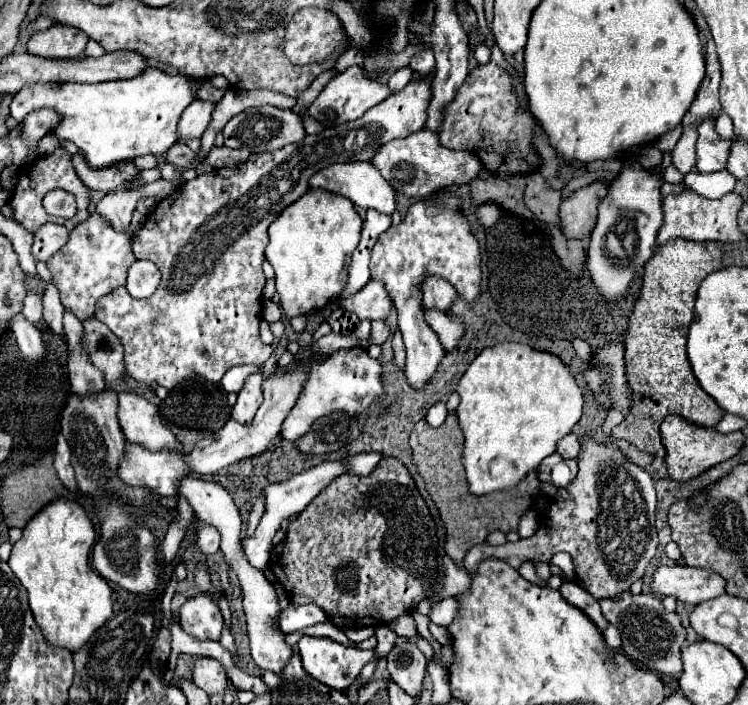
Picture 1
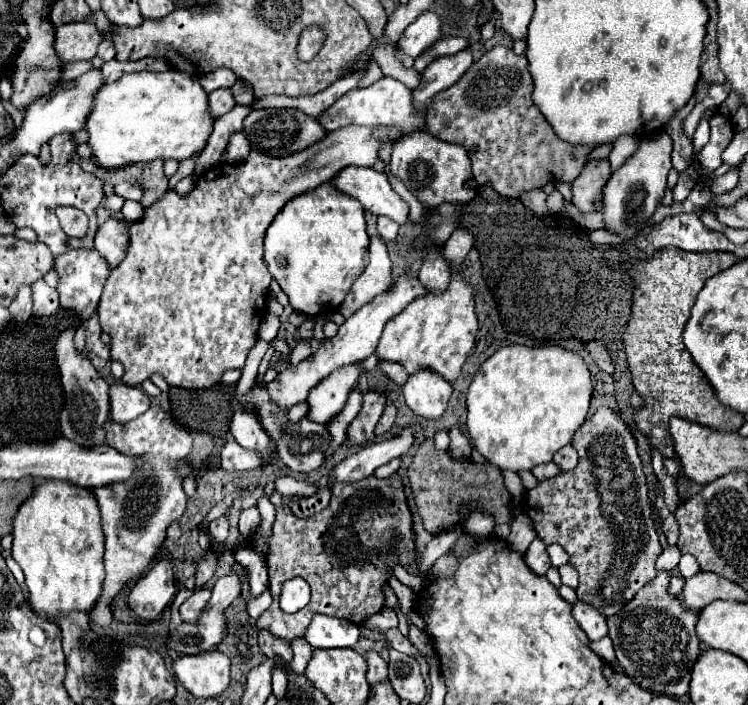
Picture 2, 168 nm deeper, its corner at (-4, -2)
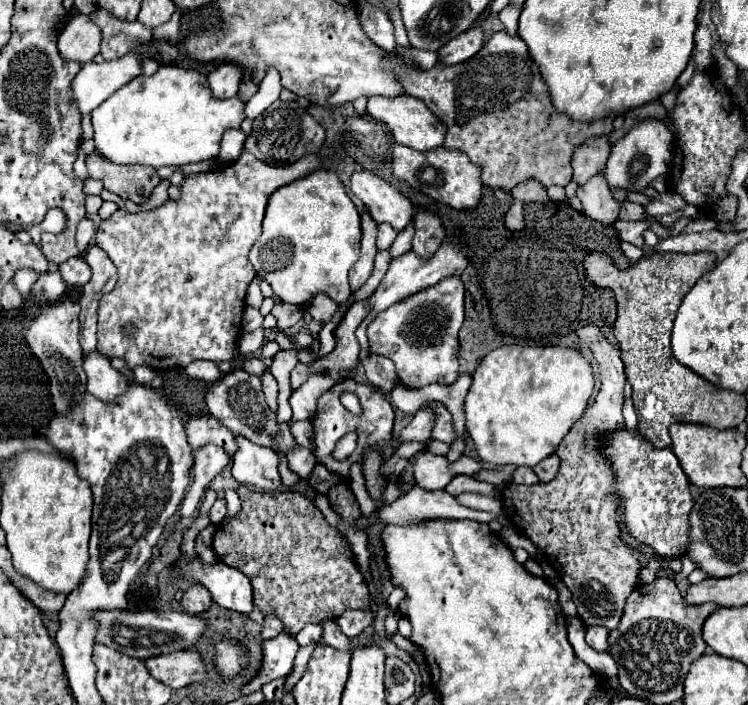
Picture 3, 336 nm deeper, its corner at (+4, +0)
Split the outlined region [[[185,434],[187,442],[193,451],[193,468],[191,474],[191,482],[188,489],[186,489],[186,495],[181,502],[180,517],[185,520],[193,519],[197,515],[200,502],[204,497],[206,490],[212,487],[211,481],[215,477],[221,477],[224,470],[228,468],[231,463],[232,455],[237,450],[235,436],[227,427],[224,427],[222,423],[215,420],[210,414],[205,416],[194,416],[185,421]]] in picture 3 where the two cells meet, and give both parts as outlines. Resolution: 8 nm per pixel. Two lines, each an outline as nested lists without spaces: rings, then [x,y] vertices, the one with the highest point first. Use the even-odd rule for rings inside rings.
[[[210,414],[194,416],[185,421],[185,434],[192,451],[204,445],[215,444],[223,448],[229,456],[237,450],[235,436]]]
[[[213,444],[204,445],[200,449],[194,450],[192,454],[193,468],[191,482],[186,495],[181,502],[180,517],[185,520],[193,519],[197,515],[200,502],[206,490],[212,487],[211,481],[215,477],[221,477],[224,470],[231,463],[232,456],[224,452],[223,448]]]

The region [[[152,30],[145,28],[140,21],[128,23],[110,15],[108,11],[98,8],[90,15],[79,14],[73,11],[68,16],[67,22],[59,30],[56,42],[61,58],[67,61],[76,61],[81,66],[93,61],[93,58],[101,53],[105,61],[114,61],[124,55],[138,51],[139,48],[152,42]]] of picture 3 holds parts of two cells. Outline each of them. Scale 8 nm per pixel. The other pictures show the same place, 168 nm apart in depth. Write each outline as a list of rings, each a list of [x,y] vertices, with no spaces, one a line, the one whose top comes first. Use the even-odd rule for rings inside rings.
[[[101,8],[88,16],[101,31],[100,53],[105,61],[120,59],[153,41],[152,30],[145,28],[140,21],[128,23]]]
[[[73,11],[59,30],[56,42],[61,58],[76,61],[81,66],[93,61],[100,53],[102,34],[86,14]]]

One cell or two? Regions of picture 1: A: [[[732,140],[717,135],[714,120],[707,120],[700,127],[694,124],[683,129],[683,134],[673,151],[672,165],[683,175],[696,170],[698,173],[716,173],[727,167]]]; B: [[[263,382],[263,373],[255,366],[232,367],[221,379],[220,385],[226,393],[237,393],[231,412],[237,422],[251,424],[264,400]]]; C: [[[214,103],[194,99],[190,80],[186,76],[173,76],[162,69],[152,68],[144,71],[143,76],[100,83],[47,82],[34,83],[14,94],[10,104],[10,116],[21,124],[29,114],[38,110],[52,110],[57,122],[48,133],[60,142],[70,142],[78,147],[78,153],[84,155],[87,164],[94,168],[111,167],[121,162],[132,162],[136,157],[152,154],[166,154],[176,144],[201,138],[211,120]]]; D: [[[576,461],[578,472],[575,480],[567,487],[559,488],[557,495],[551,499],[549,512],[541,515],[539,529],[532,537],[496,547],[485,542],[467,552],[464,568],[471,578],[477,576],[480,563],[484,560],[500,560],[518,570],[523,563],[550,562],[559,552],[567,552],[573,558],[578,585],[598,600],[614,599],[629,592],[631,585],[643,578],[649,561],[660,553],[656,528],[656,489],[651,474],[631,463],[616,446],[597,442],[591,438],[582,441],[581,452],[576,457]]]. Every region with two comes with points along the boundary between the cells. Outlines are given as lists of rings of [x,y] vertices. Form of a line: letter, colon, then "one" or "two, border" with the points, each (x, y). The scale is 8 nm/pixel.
A: two, border (698, 128), (695, 142), (696, 169)
B: two, border (259, 370), (246, 377), (238, 393)
C: two, border (194, 99), (179, 115), (176, 126), (176, 143)
D: one

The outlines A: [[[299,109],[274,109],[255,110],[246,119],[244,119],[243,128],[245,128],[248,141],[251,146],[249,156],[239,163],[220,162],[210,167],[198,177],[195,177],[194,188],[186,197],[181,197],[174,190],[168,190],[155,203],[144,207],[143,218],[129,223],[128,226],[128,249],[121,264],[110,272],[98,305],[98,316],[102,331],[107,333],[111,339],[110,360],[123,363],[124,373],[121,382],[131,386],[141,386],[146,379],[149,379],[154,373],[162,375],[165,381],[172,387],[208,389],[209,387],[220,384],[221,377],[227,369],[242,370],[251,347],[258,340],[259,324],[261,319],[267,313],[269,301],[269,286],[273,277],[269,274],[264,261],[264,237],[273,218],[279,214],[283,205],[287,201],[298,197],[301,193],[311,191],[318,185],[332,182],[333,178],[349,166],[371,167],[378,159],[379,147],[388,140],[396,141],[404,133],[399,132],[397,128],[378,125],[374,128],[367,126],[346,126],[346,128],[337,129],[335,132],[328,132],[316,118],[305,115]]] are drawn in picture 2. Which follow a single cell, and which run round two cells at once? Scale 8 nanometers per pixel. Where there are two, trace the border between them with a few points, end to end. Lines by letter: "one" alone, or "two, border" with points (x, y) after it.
A: two, border (327, 131), (318, 141), (288, 156), (269, 156), (257, 150), (251, 150)

